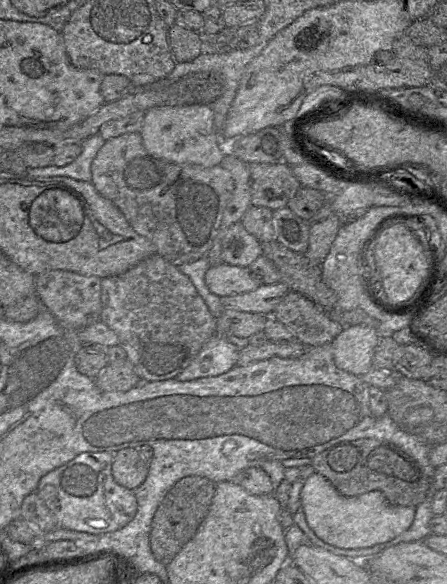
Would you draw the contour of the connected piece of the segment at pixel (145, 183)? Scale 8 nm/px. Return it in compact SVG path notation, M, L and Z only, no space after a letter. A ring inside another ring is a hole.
M126 133L106 140L92 162L91 176L95 189L122 212L133 230L155 245L156 255L176 267L208 258L234 190L232 175L220 165L203 167L156 158L145 149L140 133Z

